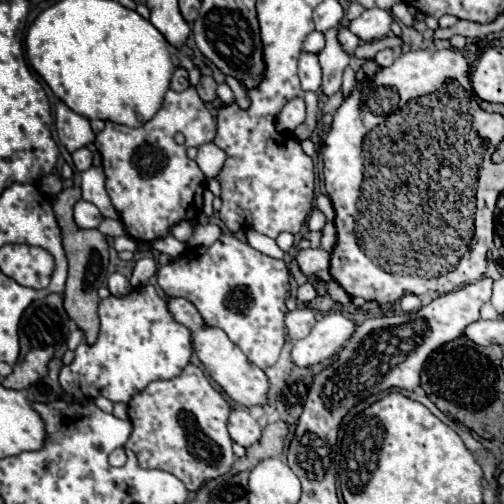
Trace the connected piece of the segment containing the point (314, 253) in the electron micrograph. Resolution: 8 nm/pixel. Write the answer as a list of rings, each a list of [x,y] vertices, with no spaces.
[[[308,248],[308,250],[300,250],[298,256],[298,266],[300,270],[310,276],[310,274],[316,274],[318,270],[328,270],[330,268],[330,254],[322,248],[314,250],[314,248]]]

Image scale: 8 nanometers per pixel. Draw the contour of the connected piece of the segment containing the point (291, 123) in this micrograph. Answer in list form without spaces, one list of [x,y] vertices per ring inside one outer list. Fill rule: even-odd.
[[[292,98],[284,108],[282,112],[278,114],[278,120],[276,120],[276,126],[280,128],[280,132],[294,132],[302,122],[304,122],[304,116],[306,116],[306,110],[304,110],[304,98]]]

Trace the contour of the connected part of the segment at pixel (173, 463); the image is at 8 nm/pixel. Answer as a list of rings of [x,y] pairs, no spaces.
[[[188,364],[176,378],[148,384],[130,400],[128,408],[134,432],[126,446],[138,456],[140,466],[174,474],[190,492],[230,470],[234,462],[232,438],[226,430],[230,406],[198,366]]]

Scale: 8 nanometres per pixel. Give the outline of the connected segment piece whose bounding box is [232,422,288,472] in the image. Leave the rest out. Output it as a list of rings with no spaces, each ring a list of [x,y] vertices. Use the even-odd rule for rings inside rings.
[[[276,422],[276,424],[268,424],[262,432],[262,438],[252,444],[250,448],[246,448],[246,456],[244,458],[236,458],[236,464],[232,466],[234,472],[242,472],[242,470],[252,470],[260,460],[264,458],[272,458],[272,456],[280,456],[282,448],[284,448],[284,438],[288,434],[288,428],[284,422]]]

